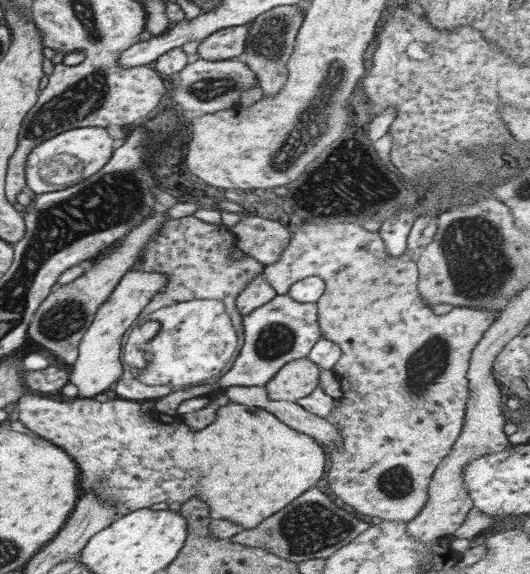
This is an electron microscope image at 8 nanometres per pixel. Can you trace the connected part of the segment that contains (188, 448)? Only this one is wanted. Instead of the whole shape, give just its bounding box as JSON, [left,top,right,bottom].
[16,392,326,530]

